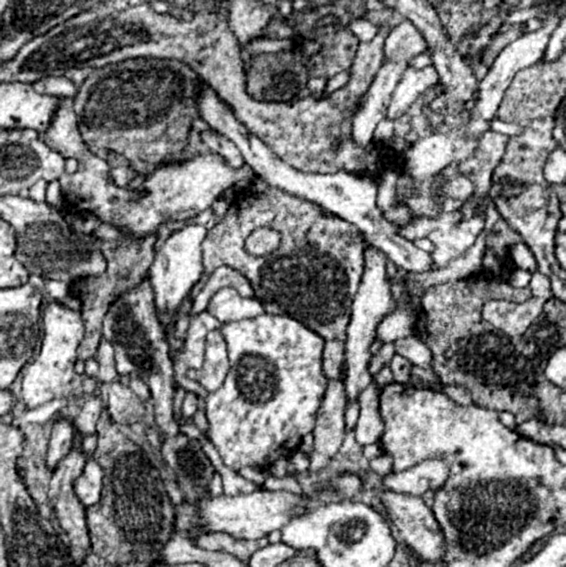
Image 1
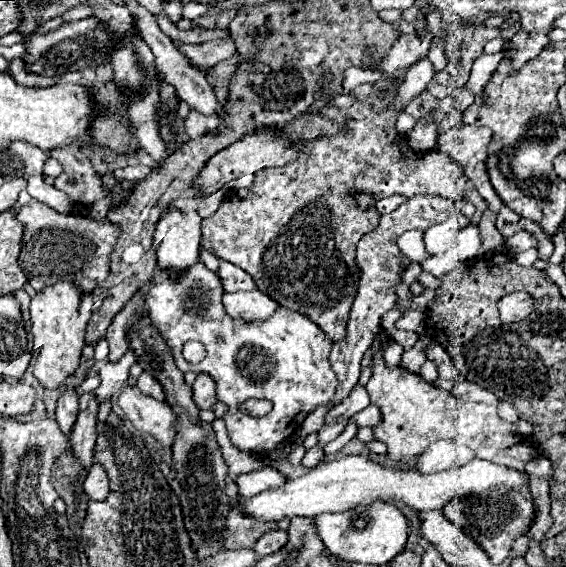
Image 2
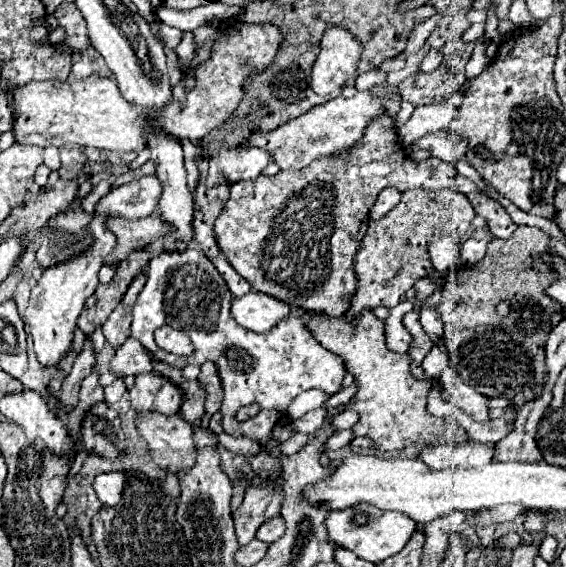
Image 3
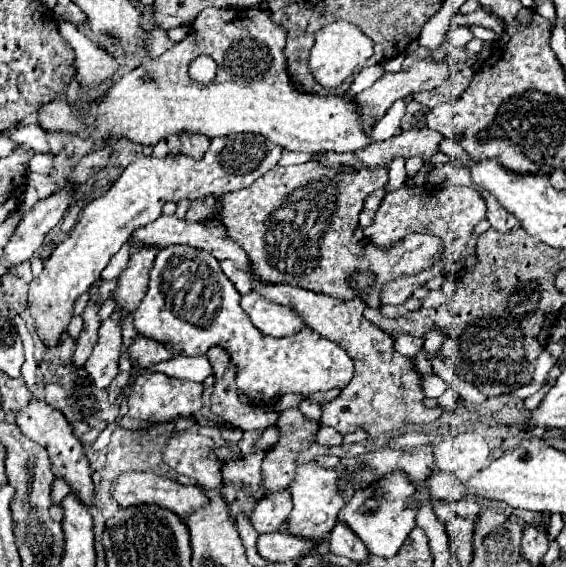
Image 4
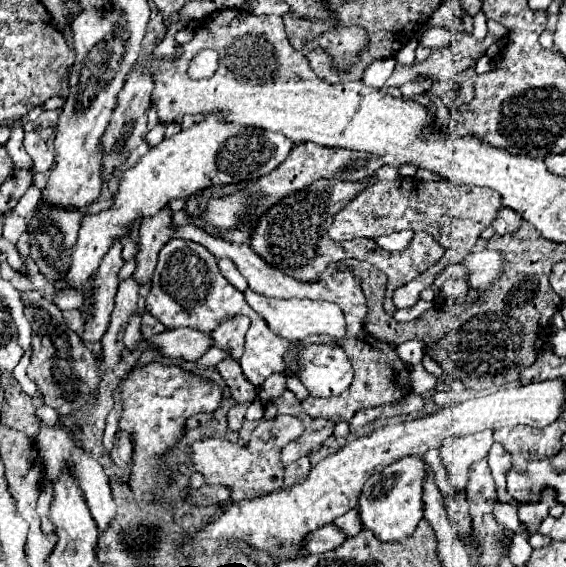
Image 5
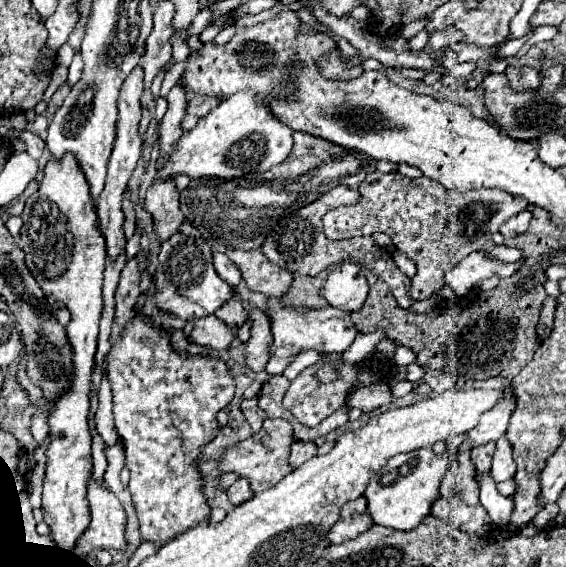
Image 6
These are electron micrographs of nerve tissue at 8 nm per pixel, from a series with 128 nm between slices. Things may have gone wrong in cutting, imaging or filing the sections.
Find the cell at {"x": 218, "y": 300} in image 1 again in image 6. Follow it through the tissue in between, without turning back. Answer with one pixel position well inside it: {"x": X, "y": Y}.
{"x": 326, "y": 330}

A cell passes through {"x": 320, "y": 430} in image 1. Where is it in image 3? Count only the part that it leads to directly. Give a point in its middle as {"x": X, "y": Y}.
{"x": 393, "y": 256}

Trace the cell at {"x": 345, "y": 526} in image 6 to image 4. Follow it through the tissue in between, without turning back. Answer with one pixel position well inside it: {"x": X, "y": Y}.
{"x": 279, "y": 547}

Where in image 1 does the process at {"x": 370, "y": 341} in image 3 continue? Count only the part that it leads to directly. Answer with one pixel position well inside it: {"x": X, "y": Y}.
{"x": 504, "y": 493}

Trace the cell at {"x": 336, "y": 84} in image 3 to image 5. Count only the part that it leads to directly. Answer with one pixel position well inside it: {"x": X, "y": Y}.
{"x": 263, "y": 84}

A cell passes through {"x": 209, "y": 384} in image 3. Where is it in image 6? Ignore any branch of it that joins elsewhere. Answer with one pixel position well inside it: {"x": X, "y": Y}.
{"x": 234, "y": 314}

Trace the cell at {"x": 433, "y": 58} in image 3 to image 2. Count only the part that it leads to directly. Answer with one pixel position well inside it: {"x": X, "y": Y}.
{"x": 418, "y": 78}

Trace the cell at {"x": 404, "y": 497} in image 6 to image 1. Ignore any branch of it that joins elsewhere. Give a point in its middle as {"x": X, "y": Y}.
{"x": 353, "y": 542}

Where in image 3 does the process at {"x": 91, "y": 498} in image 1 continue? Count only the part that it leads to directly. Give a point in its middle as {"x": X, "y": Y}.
{"x": 108, "y": 486}

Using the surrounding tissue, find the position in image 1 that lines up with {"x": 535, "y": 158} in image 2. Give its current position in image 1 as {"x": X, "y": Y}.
{"x": 530, "y": 162}

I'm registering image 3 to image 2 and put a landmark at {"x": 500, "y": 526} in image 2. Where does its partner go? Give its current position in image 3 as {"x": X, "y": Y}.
{"x": 495, "y": 530}

